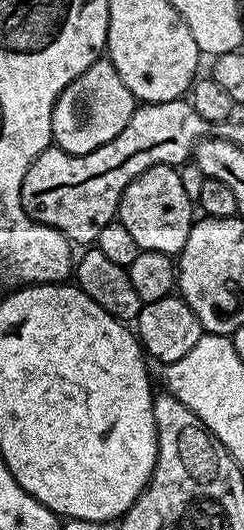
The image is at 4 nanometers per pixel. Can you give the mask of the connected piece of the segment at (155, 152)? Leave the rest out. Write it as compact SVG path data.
M185 97L139 105L128 120L128 124L120 132L120 136L108 140L108 144L92 152L69 154L57 148L40 152L40 156L36 156L36 160L30 165L22 181L22 207L26 209L33 222L48 224L48 228L56 228L65 238L69 238L71 243L97 243L100 228L104 228L104 224L115 221L124 188L128 188L128 184L132 184L132 180L136 180L140 172L148 172L148 168L153 166L178 168L189 163L194 147L202 141L207 130L208 123L200 116L196 116L192 104Z

